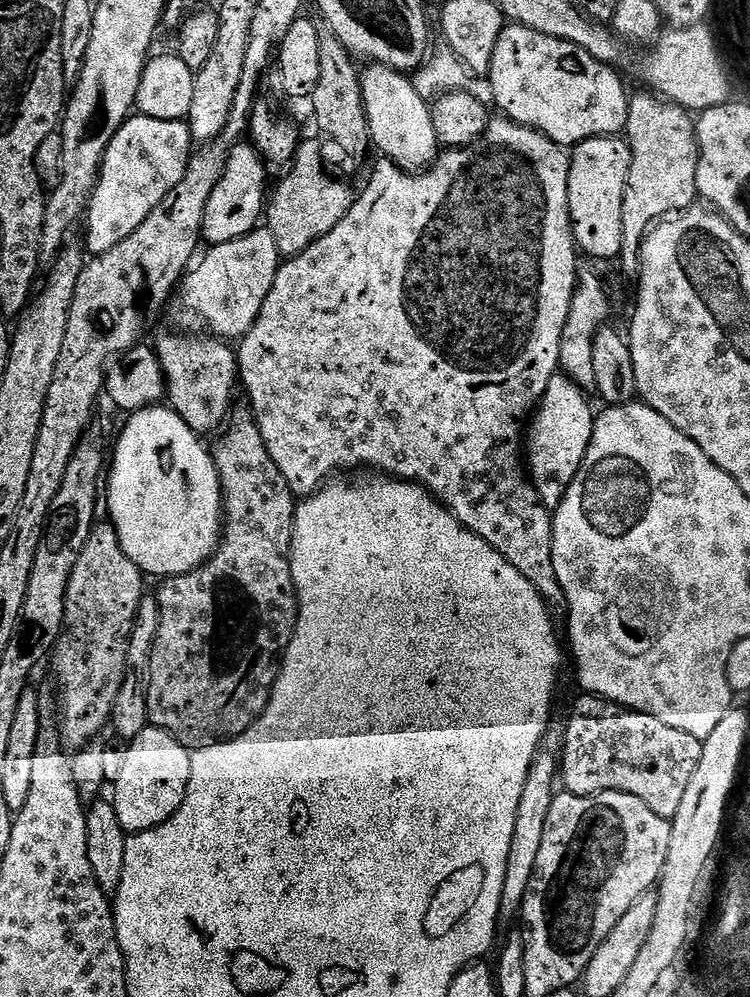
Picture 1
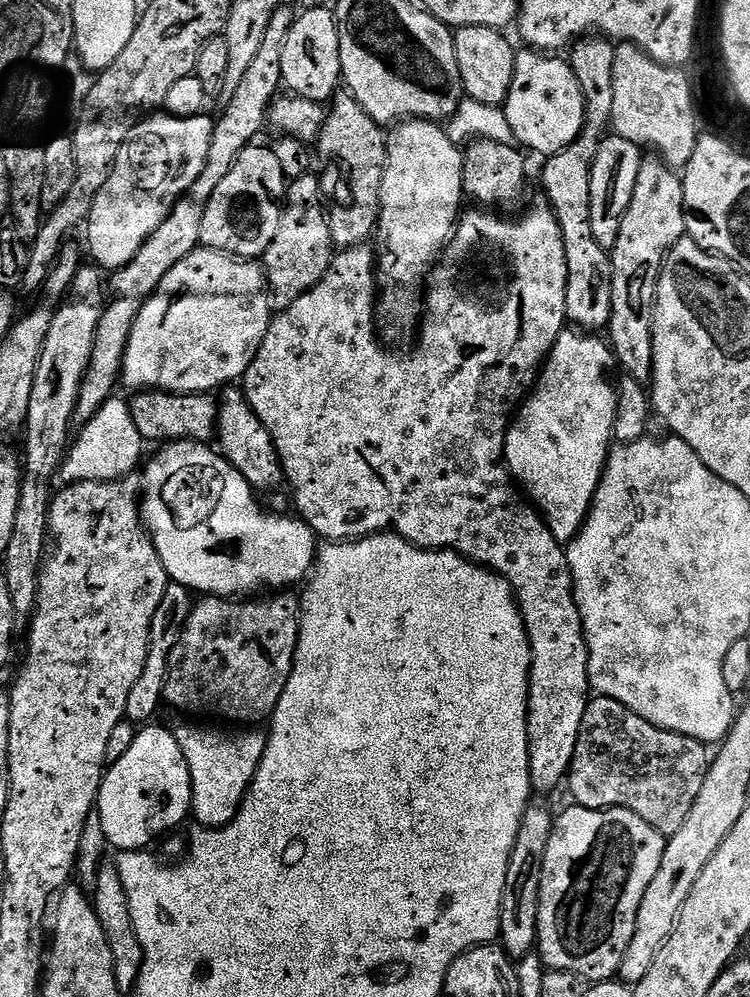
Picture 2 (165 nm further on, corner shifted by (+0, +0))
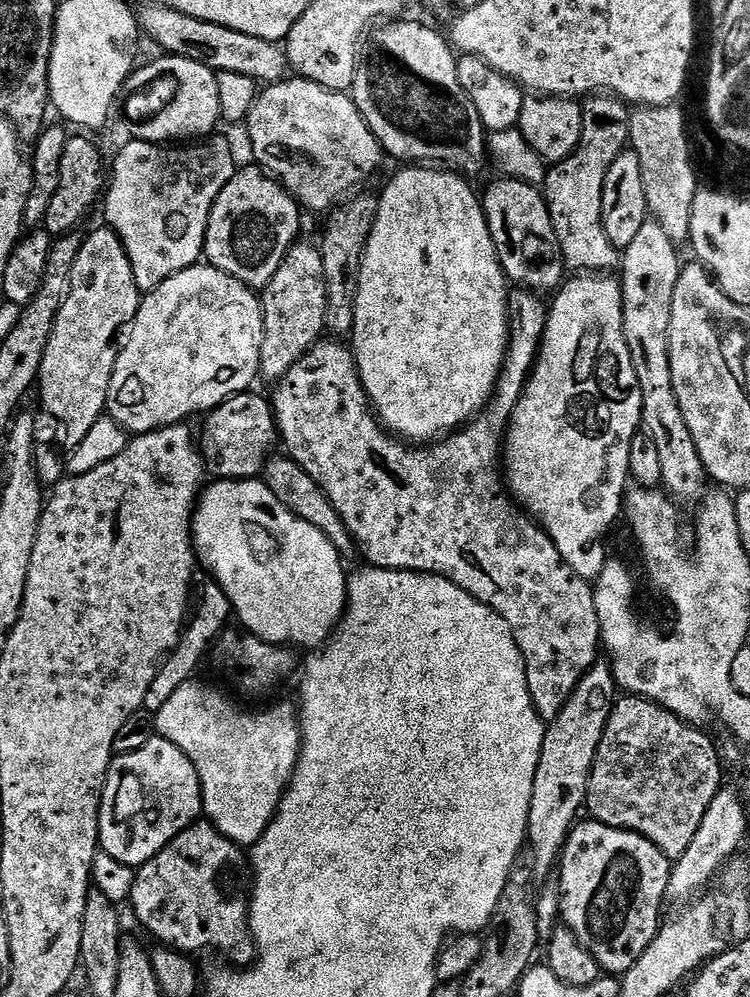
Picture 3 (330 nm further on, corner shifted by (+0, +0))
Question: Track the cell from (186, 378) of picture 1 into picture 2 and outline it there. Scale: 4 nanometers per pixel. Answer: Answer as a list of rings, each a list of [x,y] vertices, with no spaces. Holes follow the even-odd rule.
[[[236,386],[225,387],[223,391],[219,393],[218,400],[220,405],[218,408],[218,415],[216,418],[216,427],[218,429],[218,441],[220,440],[220,445],[218,445],[218,451],[220,455],[223,456],[225,460],[227,460],[228,464],[234,470],[238,470],[238,474],[242,474],[242,478],[246,478],[246,482],[257,493],[263,494],[263,492],[268,492],[268,491],[269,491],[268,493],[271,493],[273,490],[276,490],[276,489],[271,490],[271,488],[276,488],[279,486],[279,484],[283,485],[285,483],[284,467],[282,467],[280,464],[280,456],[276,452],[276,443],[270,438],[270,430],[266,430],[266,426],[262,426],[262,422],[258,418],[258,414],[254,414],[254,410],[250,406],[250,402],[246,399],[246,397],[244,397],[244,393],[243,391],[241,391],[239,387]]]

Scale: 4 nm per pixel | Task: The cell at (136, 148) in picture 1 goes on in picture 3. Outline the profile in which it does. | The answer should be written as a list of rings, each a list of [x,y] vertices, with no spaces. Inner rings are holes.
[[[218,135],[205,139],[201,143],[204,145],[201,146],[200,152],[196,148],[184,148],[188,146],[161,146],[159,143],[132,138],[117,154],[116,161],[110,164],[110,179],[102,200],[104,216],[108,219],[105,221],[107,227],[118,234],[130,258],[134,282],[141,293],[153,292],[155,288],[162,286],[162,282],[166,282],[166,278],[201,263],[212,207],[218,194],[222,194],[226,182],[230,182],[230,178],[234,178],[238,170],[231,146]]]

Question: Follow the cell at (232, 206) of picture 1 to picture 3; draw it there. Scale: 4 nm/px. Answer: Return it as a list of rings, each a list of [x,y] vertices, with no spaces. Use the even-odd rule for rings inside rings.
[[[241,167],[237,170],[234,178],[226,182],[222,194],[218,194],[208,219],[204,256],[213,268],[238,278],[238,282],[242,282],[247,288],[263,290],[270,282],[270,278],[278,274],[278,266],[282,266],[286,254],[292,249],[293,244],[297,243],[299,236],[296,235],[300,232],[302,209],[296,203],[296,199],[276,179],[265,174],[259,167],[251,167]]]

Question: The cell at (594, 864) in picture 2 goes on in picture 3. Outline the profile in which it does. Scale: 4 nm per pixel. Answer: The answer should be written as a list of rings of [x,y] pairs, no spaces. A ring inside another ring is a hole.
[[[591,818],[585,820],[585,824],[577,823],[569,832],[558,861],[561,888],[559,919],[563,927],[569,928],[574,938],[578,938],[583,948],[594,954],[605,973],[623,974],[630,970],[630,966],[634,966],[634,962],[638,962],[638,958],[642,958],[642,950],[646,950],[646,946],[650,946],[650,942],[654,942],[660,933],[660,911],[668,900],[673,861],[662,854],[654,842],[642,838],[637,832],[611,828]]]

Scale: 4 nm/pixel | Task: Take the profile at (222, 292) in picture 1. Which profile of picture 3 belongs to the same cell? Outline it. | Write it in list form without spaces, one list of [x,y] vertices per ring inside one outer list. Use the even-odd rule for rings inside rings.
[[[201,262],[192,268],[187,268],[170,278],[166,278],[166,282],[162,282],[162,286],[147,293],[140,301],[140,309],[137,310],[136,316],[127,329],[127,336],[128,341],[122,344],[116,353],[116,365],[114,366],[114,374],[110,378],[106,412],[128,434],[155,432],[157,428],[171,428],[174,424],[187,421],[189,419],[187,416],[192,416],[195,412],[207,414],[212,409],[217,408],[223,400],[229,400],[231,396],[236,396],[240,392],[247,392],[255,385],[252,383],[260,376],[260,355],[262,354],[262,338],[264,337],[264,305],[261,297],[253,289],[238,282],[238,278],[213,268],[207,262]]]

